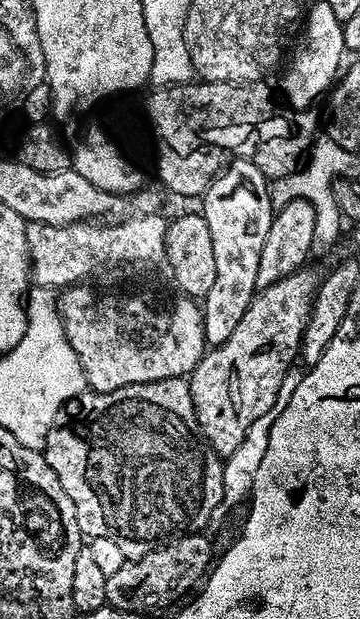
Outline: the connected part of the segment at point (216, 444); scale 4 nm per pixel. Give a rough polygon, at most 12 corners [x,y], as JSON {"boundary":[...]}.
{"boundary":[[320,281],[259,290],[190,374],[199,431],[237,452],[280,401]]}

